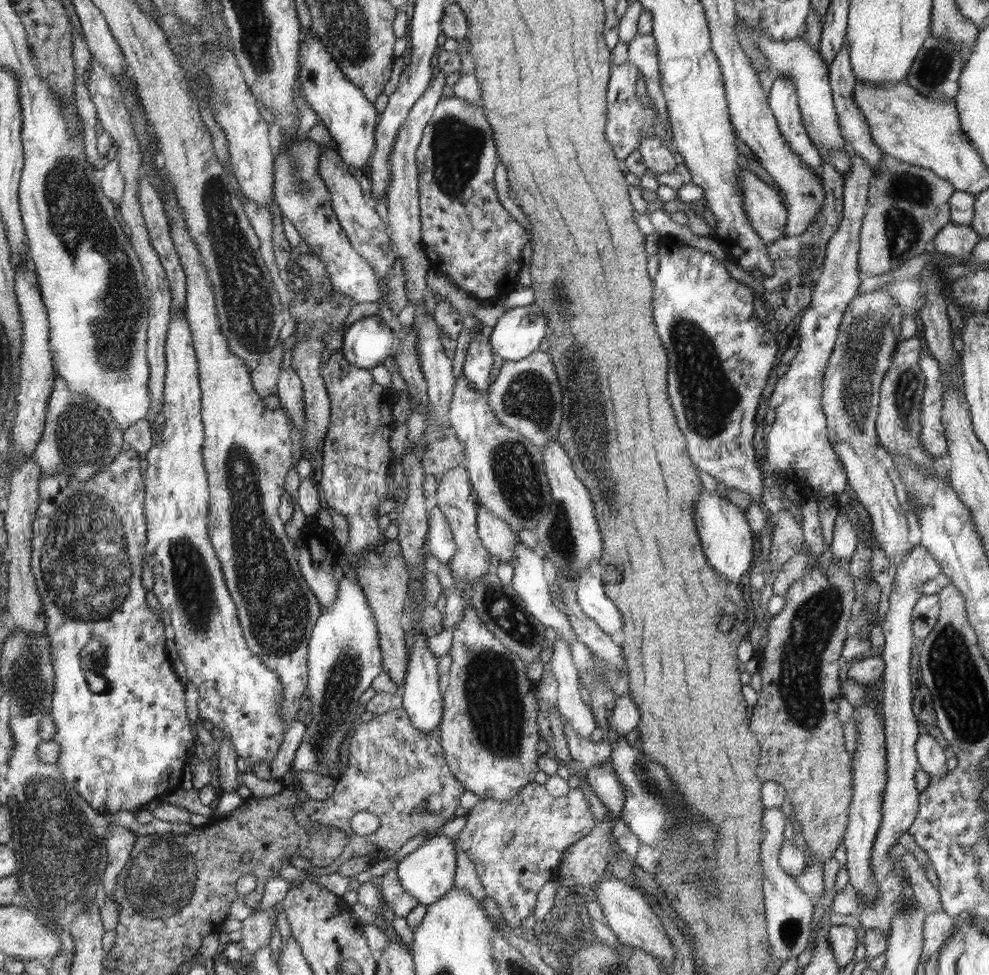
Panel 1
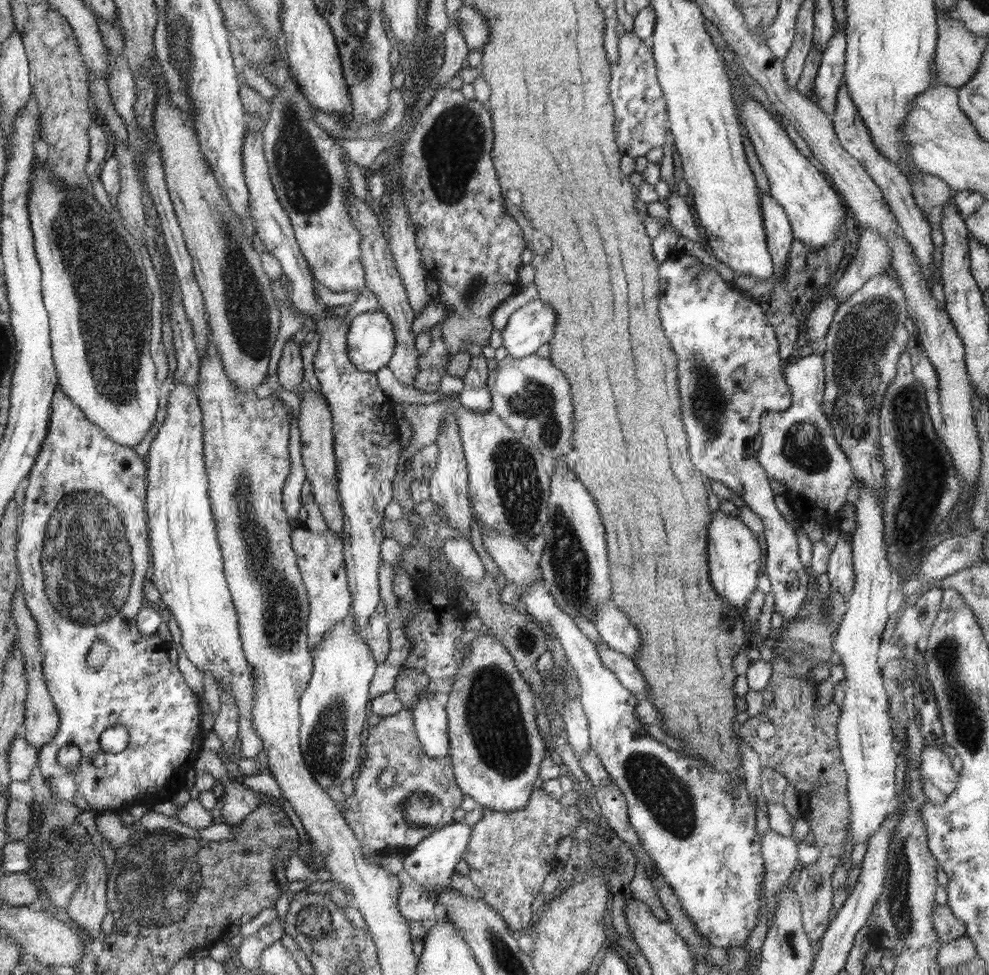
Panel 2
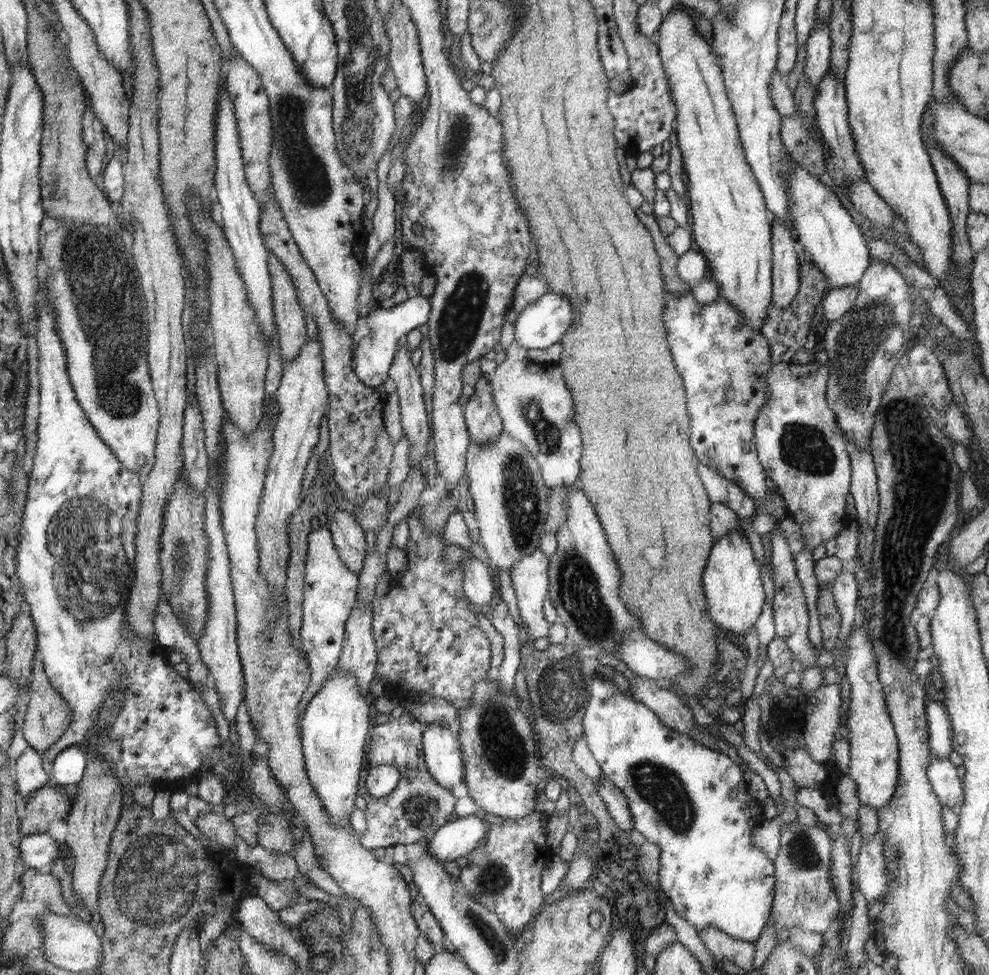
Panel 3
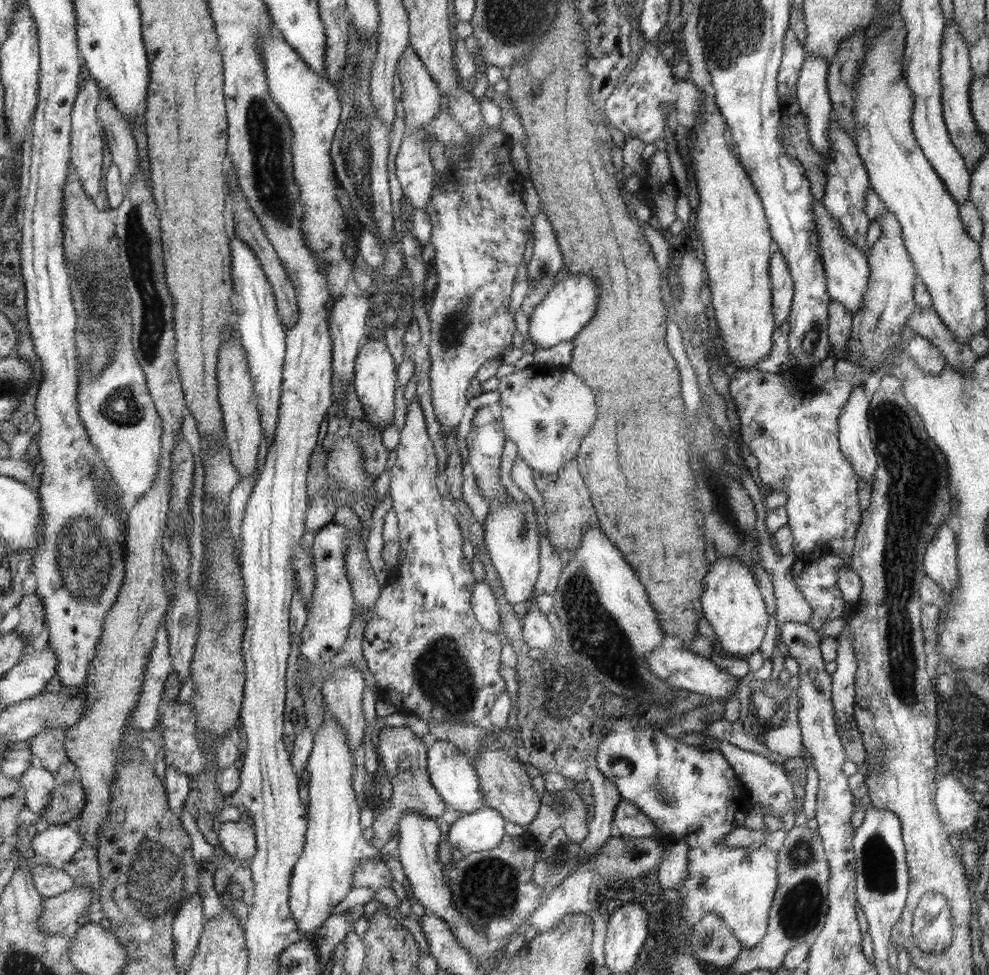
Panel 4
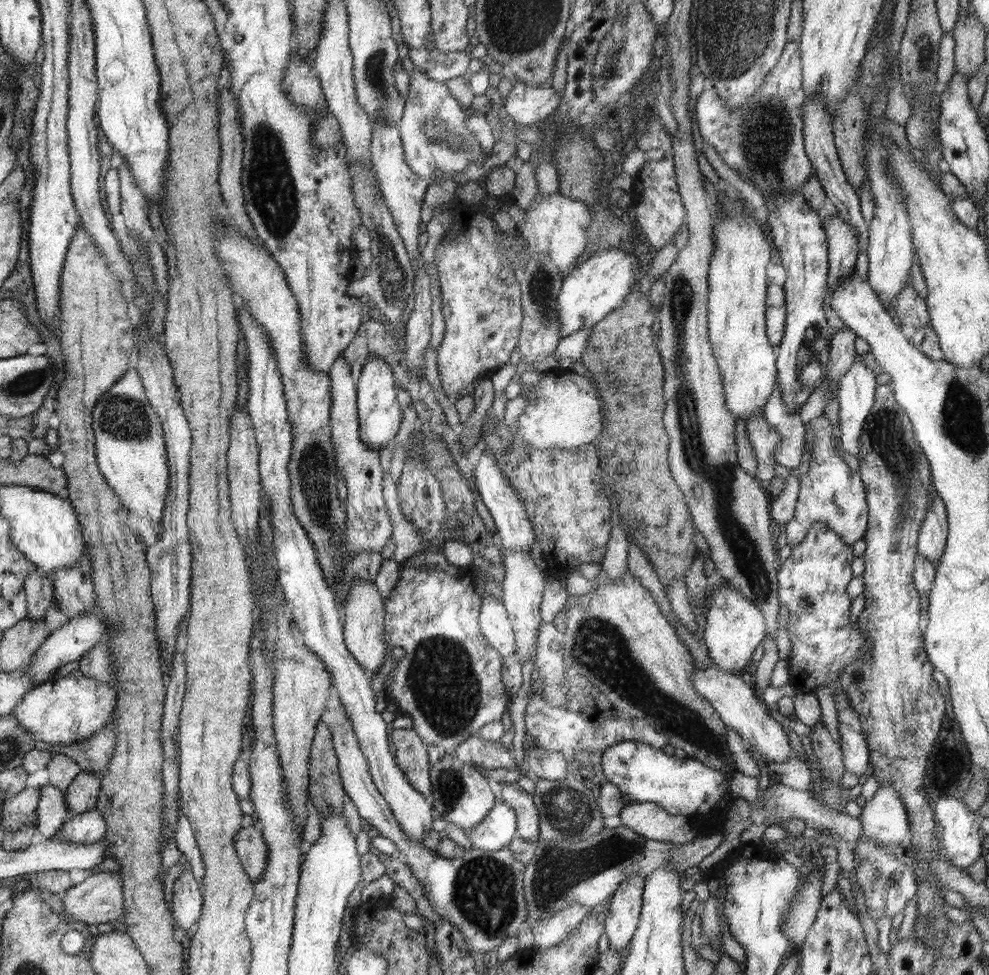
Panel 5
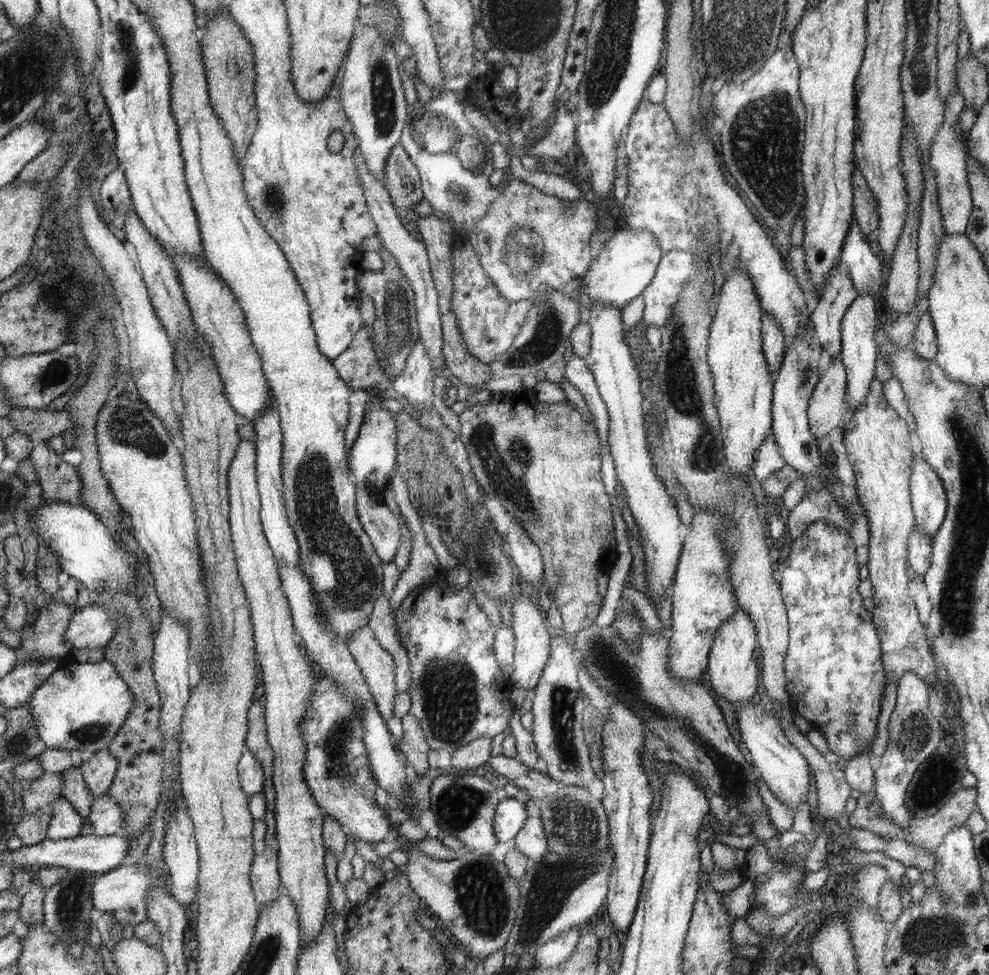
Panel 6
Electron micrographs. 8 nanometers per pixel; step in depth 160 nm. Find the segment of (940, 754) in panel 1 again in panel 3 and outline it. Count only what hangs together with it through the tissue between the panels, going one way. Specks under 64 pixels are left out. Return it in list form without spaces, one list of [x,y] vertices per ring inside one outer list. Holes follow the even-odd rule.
[[[946,758],[929,759],[930,764],[926,768],[927,778],[934,793],[938,795],[942,805],[949,806],[953,810],[961,808],[964,798],[964,788],[958,768]]]

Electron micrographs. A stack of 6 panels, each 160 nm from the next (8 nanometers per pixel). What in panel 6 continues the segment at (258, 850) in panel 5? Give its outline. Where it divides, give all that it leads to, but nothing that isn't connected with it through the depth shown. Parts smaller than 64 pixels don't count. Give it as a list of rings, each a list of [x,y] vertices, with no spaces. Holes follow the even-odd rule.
[[[266,846],[258,858],[253,860],[253,870],[250,872],[253,879],[254,892],[257,893],[259,903],[269,904],[279,894],[282,888],[279,877],[277,851]]]

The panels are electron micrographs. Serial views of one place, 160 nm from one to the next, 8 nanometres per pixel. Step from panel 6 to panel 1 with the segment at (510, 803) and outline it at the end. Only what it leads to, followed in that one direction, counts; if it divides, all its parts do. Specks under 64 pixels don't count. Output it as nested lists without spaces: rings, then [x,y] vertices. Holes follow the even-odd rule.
[[[446,836],[432,837],[412,854],[402,858],[395,868],[403,889],[424,906],[434,904],[448,892],[454,884],[457,843]]]

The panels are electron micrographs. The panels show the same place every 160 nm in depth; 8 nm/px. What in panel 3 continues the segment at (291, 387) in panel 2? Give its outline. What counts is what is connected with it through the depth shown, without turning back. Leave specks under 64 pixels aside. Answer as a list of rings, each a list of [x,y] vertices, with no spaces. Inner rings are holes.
[[[269,253],[272,274],[273,308],[276,310],[280,355],[284,363],[301,355],[307,341],[305,311],[298,298],[297,286],[282,261]]]

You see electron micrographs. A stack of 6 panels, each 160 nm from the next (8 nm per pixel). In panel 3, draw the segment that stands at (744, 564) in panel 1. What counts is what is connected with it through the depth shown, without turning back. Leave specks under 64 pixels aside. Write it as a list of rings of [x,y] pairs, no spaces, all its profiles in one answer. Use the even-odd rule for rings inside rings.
[[[734,529],[713,542],[704,576],[702,576],[702,584],[704,584],[703,589],[711,619],[720,629],[726,630],[732,639],[735,640],[739,634],[744,634],[754,627],[762,612],[765,593],[760,579],[760,564],[754,559],[754,552],[746,535]]]

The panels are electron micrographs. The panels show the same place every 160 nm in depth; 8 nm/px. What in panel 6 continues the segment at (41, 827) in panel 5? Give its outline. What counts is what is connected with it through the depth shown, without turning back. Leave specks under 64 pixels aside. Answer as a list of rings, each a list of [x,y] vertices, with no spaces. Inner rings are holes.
[[[61,796],[59,800],[56,800],[56,804],[52,805],[54,807],[50,807],[51,819],[47,828],[48,839],[58,841],[82,836],[82,817],[70,801]]]

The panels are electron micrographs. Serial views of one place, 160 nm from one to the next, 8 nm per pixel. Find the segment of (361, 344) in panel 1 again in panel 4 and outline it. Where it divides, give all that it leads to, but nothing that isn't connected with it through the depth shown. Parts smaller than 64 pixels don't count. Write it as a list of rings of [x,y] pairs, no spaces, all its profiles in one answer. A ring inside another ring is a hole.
[[[372,335],[361,348],[357,358],[356,375],[352,380],[355,391],[365,407],[365,416],[382,431],[394,420],[394,388],[396,388],[396,364],[388,352],[382,335]]]

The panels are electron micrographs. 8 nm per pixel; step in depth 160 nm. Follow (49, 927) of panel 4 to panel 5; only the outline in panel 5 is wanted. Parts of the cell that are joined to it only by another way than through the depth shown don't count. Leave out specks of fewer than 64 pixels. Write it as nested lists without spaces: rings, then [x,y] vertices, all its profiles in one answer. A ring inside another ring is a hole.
[[[94,872],[83,882],[70,887],[63,896],[65,916],[68,922],[75,921],[84,924],[96,924],[101,928],[108,928],[113,920],[123,918],[123,890],[121,878],[116,872]]]

